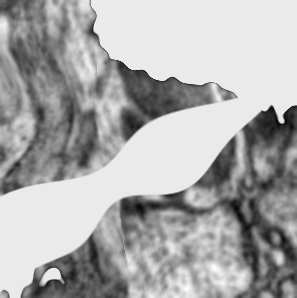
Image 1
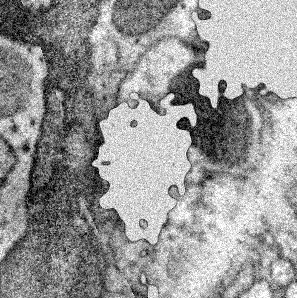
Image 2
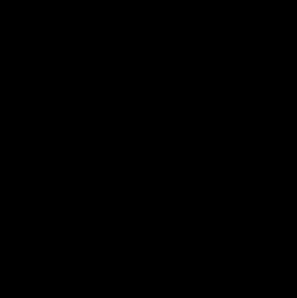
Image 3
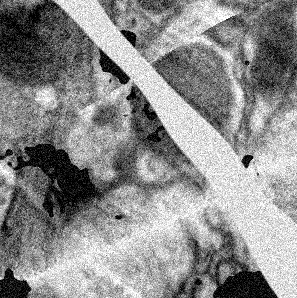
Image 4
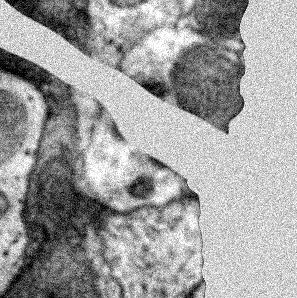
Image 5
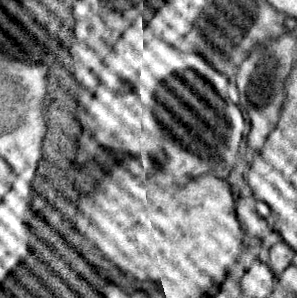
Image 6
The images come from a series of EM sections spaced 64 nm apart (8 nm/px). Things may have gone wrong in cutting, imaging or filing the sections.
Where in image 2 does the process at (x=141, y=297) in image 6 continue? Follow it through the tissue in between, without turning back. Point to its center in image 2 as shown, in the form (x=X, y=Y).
(x=115, y=281)

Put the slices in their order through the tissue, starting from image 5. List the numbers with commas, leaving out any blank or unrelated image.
5, 2, 6, 4, 1

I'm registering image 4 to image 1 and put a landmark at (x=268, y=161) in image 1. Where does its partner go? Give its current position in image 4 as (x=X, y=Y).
(x=264, y=122)

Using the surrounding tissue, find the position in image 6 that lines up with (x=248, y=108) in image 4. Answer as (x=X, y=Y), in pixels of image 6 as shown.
(x=245, y=128)

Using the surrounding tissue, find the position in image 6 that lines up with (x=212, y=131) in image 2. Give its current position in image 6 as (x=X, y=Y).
(x=197, y=136)

